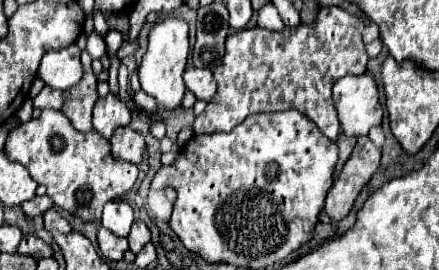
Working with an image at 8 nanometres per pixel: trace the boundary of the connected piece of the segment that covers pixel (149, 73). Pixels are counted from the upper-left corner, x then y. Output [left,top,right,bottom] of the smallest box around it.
[138,19,188,111]

